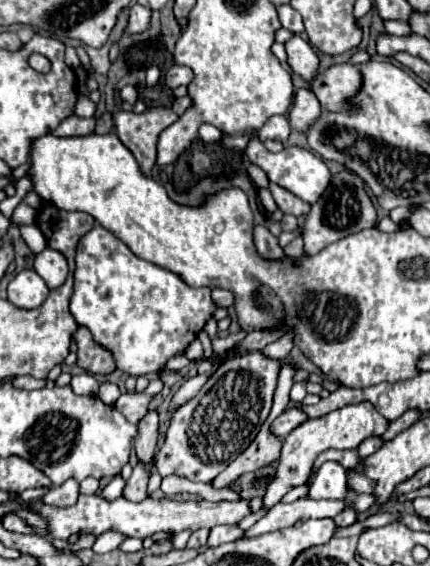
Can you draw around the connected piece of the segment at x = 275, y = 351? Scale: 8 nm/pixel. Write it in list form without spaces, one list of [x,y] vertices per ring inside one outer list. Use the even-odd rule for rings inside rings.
[[[291,333],[289,335],[283,335],[279,341],[275,341],[273,345],[267,345],[265,349],[263,349],[263,355],[267,357],[267,359],[275,359],[275,361],[281,361],[281,359],[285,359],[287,355],[289,355],[289,351],[291,351],[291,347],[293,347],[293,341],[291,341]]]

